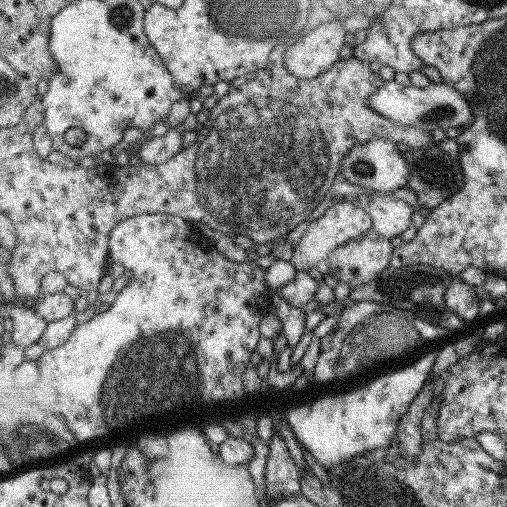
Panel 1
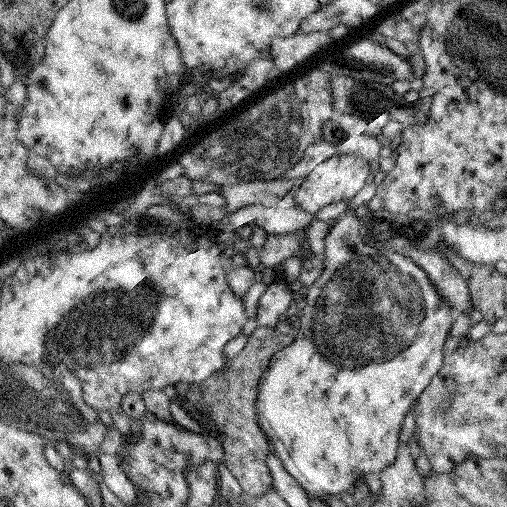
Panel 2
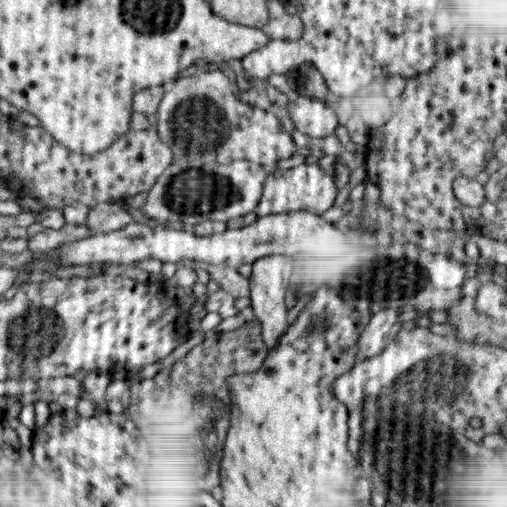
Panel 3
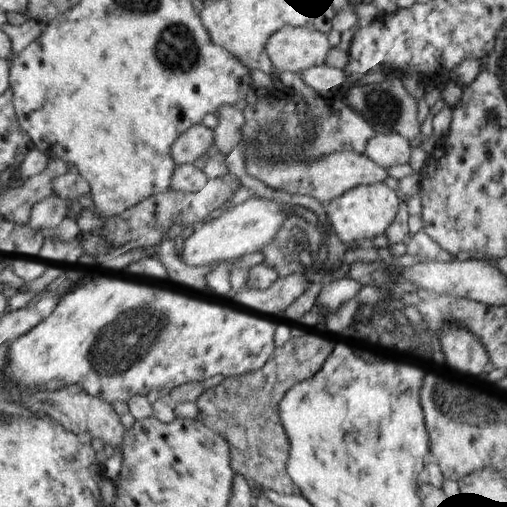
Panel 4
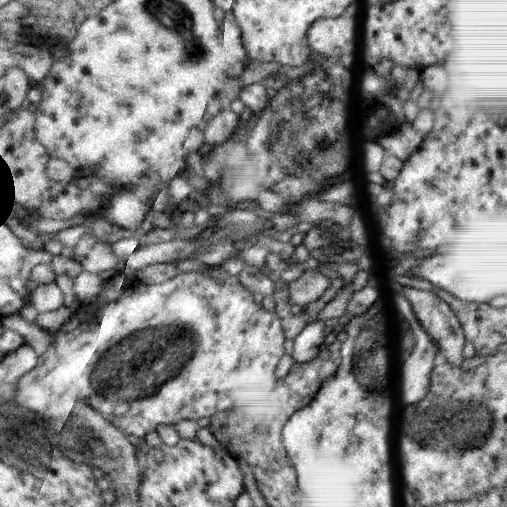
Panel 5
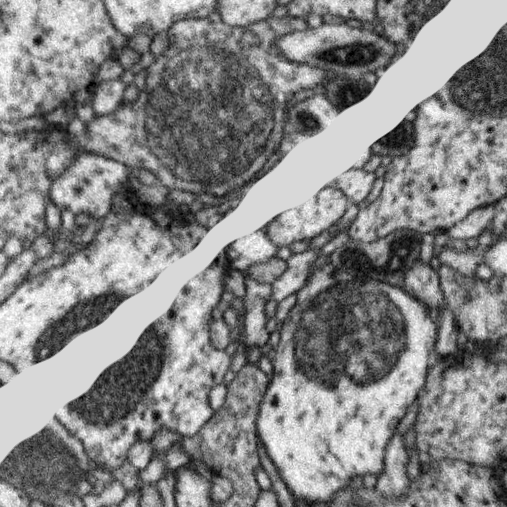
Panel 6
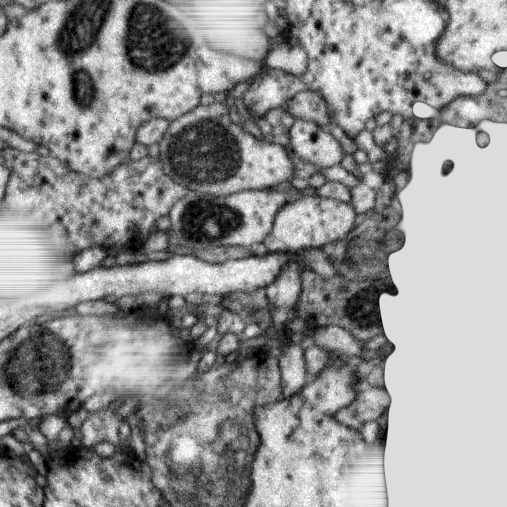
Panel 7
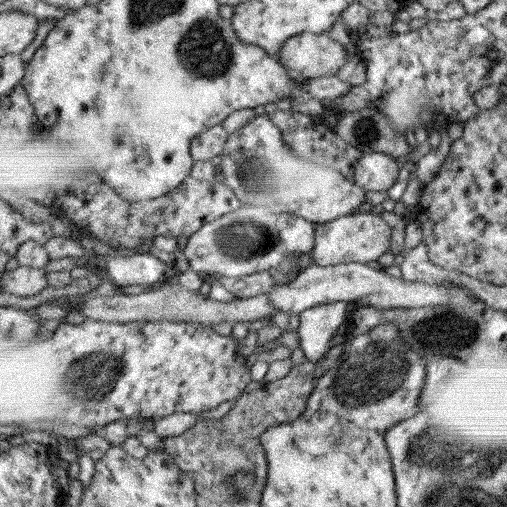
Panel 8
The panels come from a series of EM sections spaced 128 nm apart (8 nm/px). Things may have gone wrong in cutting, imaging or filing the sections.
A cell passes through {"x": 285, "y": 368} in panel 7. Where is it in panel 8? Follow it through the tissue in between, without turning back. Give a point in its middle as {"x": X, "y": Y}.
{"x": 315, "y": 327}

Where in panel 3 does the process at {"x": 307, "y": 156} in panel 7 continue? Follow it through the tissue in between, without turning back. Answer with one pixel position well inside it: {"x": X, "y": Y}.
{"x": 311, "y": 118}

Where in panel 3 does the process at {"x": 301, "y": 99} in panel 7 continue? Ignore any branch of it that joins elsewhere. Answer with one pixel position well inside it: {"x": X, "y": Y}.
{"x": 306, "y": 80}

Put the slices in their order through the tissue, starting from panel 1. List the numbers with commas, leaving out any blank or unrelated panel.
1, 6, 2, 5, 4, 8, 3, 7

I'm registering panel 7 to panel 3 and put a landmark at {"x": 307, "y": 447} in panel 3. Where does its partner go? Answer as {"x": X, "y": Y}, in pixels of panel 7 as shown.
{"x": 330, "y": 473}

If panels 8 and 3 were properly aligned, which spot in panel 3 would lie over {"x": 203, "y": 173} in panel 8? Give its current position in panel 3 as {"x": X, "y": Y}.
{"x": 153, "y": 126}

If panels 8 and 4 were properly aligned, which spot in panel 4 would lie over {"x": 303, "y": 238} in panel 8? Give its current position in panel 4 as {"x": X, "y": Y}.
{"x": 306, "y": 217}

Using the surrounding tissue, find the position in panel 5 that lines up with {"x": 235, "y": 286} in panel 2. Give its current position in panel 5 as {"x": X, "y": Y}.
{"x": 279, "y": 320}

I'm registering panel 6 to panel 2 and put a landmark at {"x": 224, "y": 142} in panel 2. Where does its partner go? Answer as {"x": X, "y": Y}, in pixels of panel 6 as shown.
{"x": 195, "y": 145}

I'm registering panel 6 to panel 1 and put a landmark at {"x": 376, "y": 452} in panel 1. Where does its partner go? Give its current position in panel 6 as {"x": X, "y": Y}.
{"x": 367, "y": 466}

